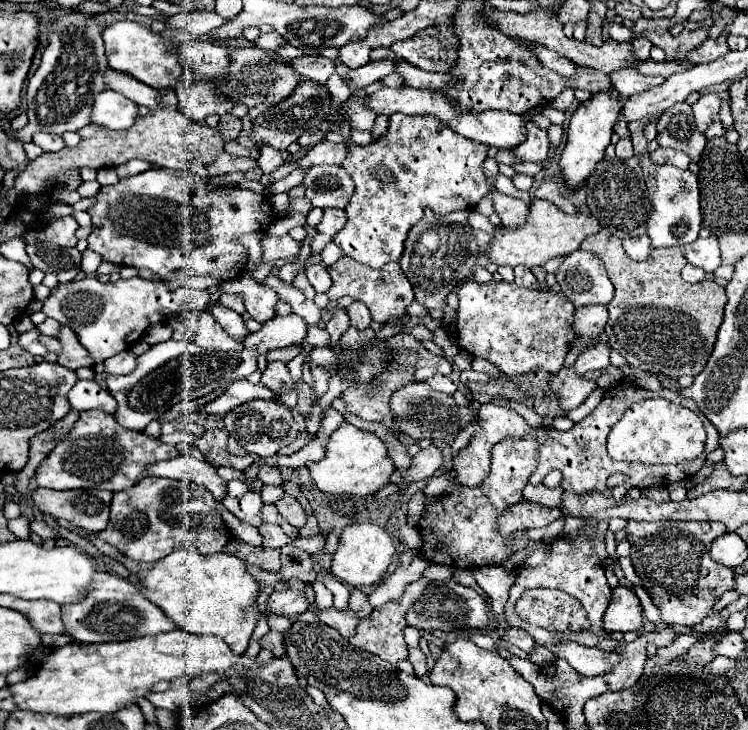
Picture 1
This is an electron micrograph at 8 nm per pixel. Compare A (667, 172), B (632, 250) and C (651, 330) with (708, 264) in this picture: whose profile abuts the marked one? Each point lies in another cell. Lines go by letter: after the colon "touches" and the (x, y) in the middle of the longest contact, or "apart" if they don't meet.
A: touches (691, 242)
B: apart
C: touches (684, 255)

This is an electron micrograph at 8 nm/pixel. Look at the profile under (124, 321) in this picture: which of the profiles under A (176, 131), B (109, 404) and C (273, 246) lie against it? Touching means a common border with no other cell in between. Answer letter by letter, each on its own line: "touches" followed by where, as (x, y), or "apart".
A: apart
B: apart
C: apart

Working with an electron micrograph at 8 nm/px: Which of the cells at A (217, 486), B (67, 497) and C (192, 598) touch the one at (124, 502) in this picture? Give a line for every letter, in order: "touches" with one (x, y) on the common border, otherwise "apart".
A: touches (187, 482)
B: touches (108, 514)
C: touches (195, 547)

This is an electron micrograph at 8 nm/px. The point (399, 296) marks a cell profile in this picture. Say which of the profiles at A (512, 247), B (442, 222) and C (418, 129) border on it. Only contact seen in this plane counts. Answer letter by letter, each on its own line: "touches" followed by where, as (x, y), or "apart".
A: apart
B: touches (407, 279)
C: touches (368, 265)

